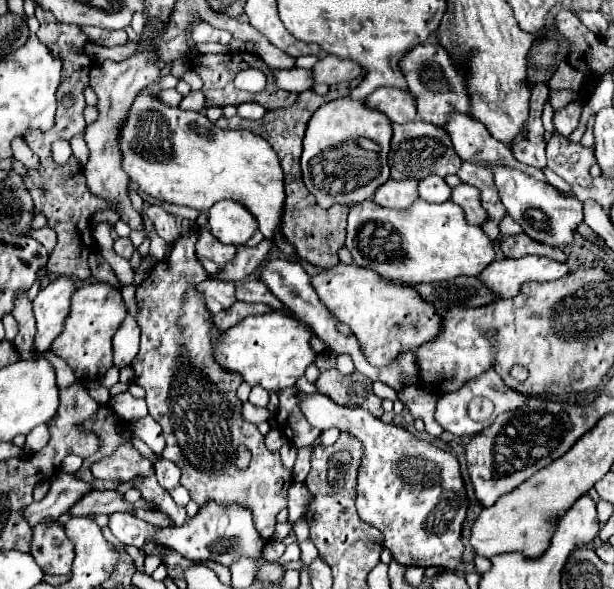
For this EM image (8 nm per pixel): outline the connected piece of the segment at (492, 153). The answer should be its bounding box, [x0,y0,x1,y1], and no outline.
[445,112,545,180]

